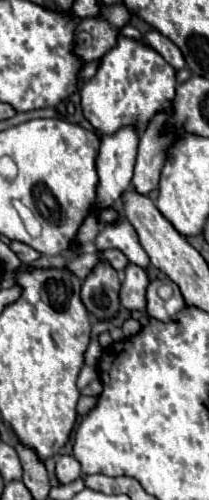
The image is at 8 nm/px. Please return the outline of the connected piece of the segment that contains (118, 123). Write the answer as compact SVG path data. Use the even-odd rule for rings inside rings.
M119 37L117 45L101 59L95 77L79 91L83 117L103 135L113 135L125 125L137 125L137 131L145 131L157 111L171 111L175 87L175 69L157 51L135 39Z

